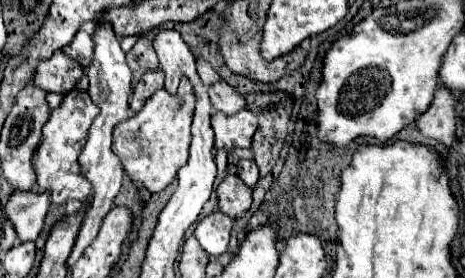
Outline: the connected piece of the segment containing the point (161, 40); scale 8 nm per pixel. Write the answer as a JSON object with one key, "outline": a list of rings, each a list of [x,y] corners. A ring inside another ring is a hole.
{"outline":[[[160,30],[154,36],[154,50],[160,60],[160,68],[166,74],[166,90],[176,94],[180,78],[188,76],[192,84],[198,84],[196,58],[192,56],[188,44],[176,30]]]}

